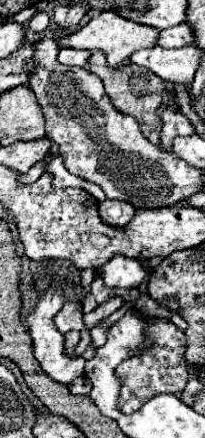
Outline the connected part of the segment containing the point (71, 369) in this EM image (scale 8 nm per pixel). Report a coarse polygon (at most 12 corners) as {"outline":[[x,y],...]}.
{"outline":[[62,289],[38,293],[26,315],[34,355],[58,383],[84,375],[84,357],[64,355],[54,315]]}

